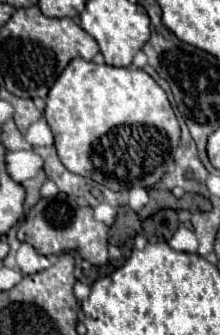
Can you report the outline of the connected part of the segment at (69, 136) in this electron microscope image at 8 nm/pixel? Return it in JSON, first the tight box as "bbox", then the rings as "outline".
{"bbox":[44,52,180,191],"outline":[[[100,52],[90,61],[76,57],[68,63],[46,97],[44,117],[54,133],[54,145],[64,167],[76,175],[88,177],[90,159],[90,179],[112,191],[152,187],[174,167],[172,153],[180,141],[180,125],[164,89],[142,69],[106,64]]]}

